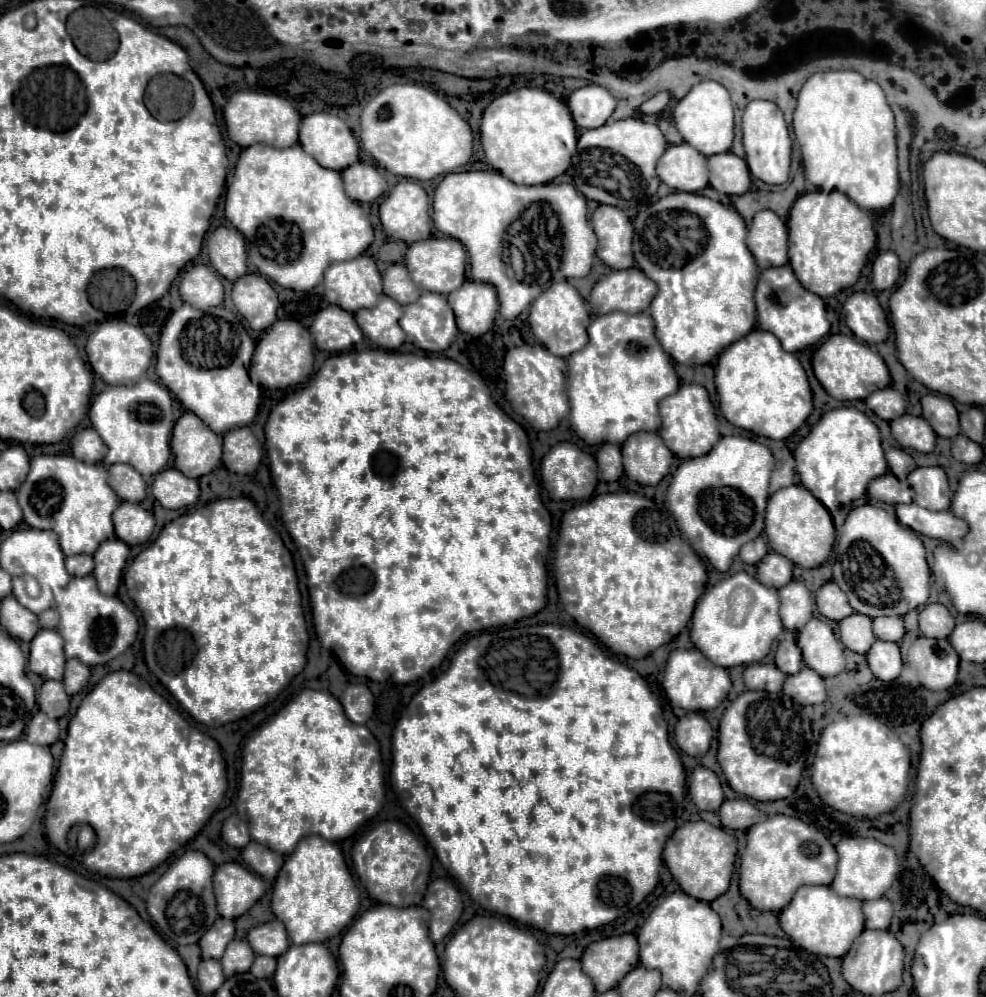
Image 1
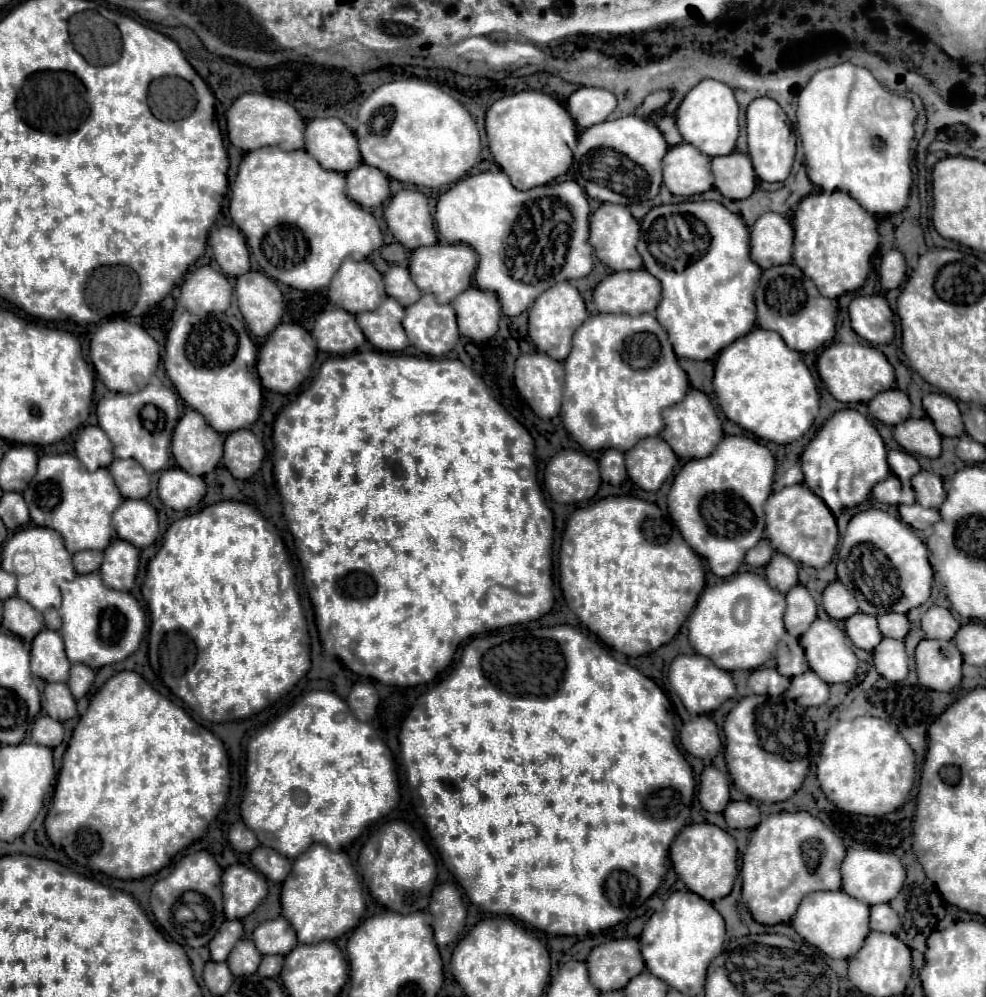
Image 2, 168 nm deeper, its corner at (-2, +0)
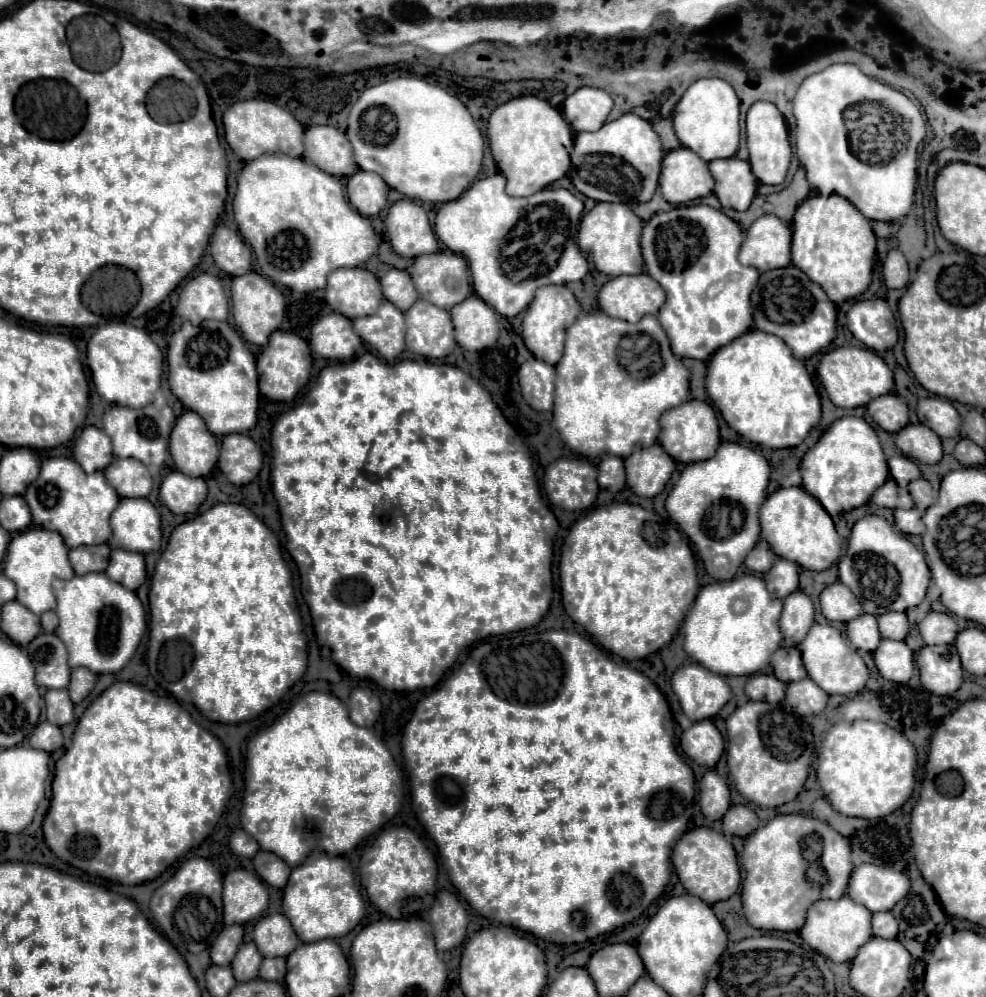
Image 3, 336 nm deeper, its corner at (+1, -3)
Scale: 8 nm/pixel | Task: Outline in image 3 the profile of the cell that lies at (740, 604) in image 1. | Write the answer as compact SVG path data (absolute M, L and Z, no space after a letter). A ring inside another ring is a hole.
M742 575L730 581L716 581L698 593L692 609L688 611L684 619L684 651L688 657L692 657L696 663L704 665L706 669L712 669L712 673L720 675L754 675L762 671L768 663L772 653L782 643L780 633L780 613L782 613L782 601L768 593L764 579L758 575Z

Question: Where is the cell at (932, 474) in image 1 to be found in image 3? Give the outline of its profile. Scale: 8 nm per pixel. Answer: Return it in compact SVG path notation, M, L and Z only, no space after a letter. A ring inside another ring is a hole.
M916 479L908 485L908 491L914 499L914 505L916 509L920 511L926 511L928 505L934 505L936 503L936 493L932 489L932 485L926 481L926 479Z

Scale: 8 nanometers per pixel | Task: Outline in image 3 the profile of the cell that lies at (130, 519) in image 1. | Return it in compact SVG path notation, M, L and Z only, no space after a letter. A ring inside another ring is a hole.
M122 499L110 517L110 527L114 531L112 547L122 547L128 551L144 553L144 555L160 549L160 543L162 543L160 513L148 499Z

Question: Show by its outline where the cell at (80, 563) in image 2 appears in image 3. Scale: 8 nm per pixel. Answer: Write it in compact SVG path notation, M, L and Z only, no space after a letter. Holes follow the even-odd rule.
M106 543L104 545L84 545L84 547L76 547L70 551L70 563L76 575L104 571L108 565L108 555L110 555L110 547Z

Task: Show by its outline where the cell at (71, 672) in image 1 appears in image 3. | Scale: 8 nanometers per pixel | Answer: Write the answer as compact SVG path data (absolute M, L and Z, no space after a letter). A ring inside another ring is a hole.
M72 669L72 679L68 685L68 693L74 703L80 703L94 687L96 683L96 673L88 669Z

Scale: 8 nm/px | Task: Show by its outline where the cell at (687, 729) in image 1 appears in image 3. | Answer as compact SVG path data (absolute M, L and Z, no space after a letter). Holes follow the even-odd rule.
M698 721L690 729L686 729L680 735L680 747L684 753L704 767L714 767L724 751L724 739L720 731L714 727L714 723Z

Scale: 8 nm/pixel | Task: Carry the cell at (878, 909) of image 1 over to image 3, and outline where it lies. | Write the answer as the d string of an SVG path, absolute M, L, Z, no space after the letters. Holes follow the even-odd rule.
M874 913L872 915L872 933L876 937L884 937L884 939L896 939L898 933L898 925L896 919L892 917L892 913Z

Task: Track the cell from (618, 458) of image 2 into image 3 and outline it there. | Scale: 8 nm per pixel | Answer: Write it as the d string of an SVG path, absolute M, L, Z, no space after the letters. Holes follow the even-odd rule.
M604 455L598 465L598 485L612 493L618 493L626 485L624 461L620 457Z

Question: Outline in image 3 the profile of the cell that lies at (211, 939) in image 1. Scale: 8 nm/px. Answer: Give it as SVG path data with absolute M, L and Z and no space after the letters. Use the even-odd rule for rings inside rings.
M230 925L220 931L220 937L210 947L210 957L214 965L230 965L232 957L236 955L238 945L242 943L244 931L240 925Z

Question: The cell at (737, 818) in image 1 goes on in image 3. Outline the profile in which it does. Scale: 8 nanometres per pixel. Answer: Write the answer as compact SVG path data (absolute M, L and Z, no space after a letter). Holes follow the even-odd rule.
M732 805L722 817L722 829L728 835L746 837L758 827L758 815L748 805Z

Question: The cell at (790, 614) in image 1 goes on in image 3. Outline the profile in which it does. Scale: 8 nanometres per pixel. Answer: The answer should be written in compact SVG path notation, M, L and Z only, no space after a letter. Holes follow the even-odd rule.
M796 591L784 599L784 611L780 617L780 631L788 645L798 645L810 625L814 623L814 605L810 597L802 591Z

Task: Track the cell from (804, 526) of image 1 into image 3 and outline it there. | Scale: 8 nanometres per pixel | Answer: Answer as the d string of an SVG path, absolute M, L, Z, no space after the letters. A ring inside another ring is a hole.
M788 487L774 491L760 507L760 537L768 541L772 551L788 561L798 563L810 571L824 571L834 565L842 553L840 535L834 529L830 515L824 511L820 501L816 501L802 487Z

